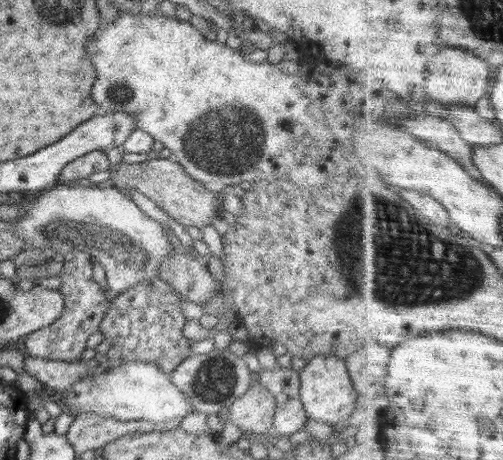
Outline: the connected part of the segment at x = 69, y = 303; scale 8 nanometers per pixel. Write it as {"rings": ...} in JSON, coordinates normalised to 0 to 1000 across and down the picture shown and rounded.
{"rings":[[[149,548],[129,552],[125,589],[113,600],[121,607],[117,637],[125,639],[125,680],[109,702],[93,707],[46,735],[50,772],[99,783],[157,785],[173,759],[177,728],[197,720],[205,683],[217,665],[209,633],[185,604],[185,578],[173,550]]]}

